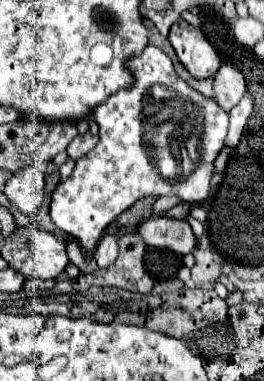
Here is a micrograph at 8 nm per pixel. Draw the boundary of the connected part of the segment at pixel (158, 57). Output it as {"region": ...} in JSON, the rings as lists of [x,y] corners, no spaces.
{"region":[[[148,45],[142,53],[134,55],[128,63],[128,71],[134,75],[134,83],[130,87],[122,87],[122,91],[110,95],[106,103],[100,103],[94,109],[94,119],[100,125],[100,141],[98,145],[76,161],[74,171],[68,179],[62,179],[52,191],[50,201],[50,217],[58,229],[72,235],[80,241],[84,251],[90,255],[102,237],[104,229],[128,207],[132,207],[138,199],[146,195],[168,195],[180,193],[186,203],[202,203],[210,195],[210,179],[212,179],[212,163],[218,151],[224,147],[228,115],[218,109],[206,125],[200,145],[200,161],[196,169],[188,175],[182,175],[177,181],[162,179],[158,169],[148,161],[146,151],[142,147],[142,101],[150,85],[166,85],[170,87],[176,81],[176,71],[172,61],[158,47]]]}

